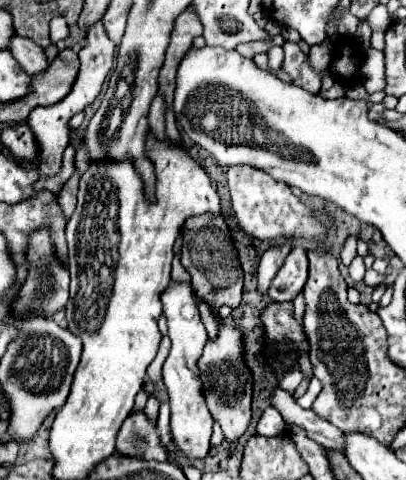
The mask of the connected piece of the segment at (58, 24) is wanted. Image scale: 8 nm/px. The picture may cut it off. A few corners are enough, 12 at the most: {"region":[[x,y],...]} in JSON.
{"region":[[65,18],[51,20],[51,42],[57,44],[69,36]]}

